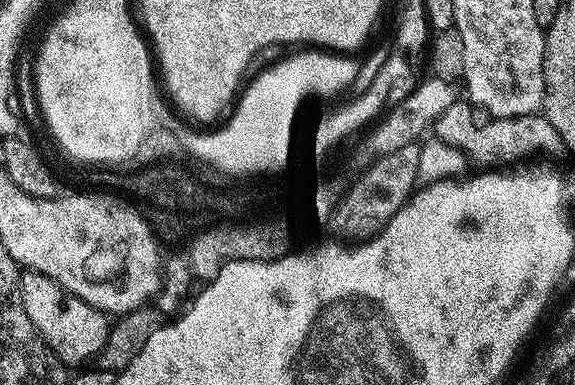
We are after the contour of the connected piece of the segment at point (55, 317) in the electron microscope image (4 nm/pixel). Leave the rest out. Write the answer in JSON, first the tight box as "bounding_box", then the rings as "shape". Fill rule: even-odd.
{"bounding_box":[20,270,110,366],"shape":[[[24,270],[20,272],[20,297],[22,298],[22,306],[26,310],[26,314],[30,318],[30,322],[34,322],[34,326],[38,330],[38,334],[52,348],[52,352],[66,366],[72,364],[80,364],[82,366],[86,360],[91,361],[99,355],[99,352],[108,337],[108,329],[110,320],[105,313],[98,311],[94,306],[90,306],[86,302],[82,302],[74,294],[65,292],[58,282],[54,282],[50,278],[46,278],[46,274]]]}

